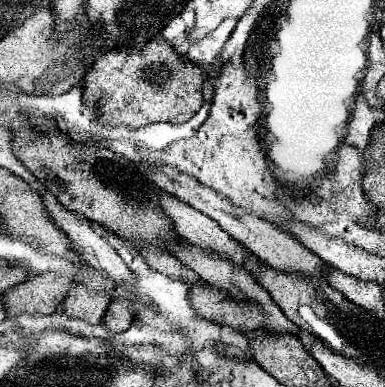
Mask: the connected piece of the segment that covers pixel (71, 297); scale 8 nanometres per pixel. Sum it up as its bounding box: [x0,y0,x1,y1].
[63,283,111,323]

